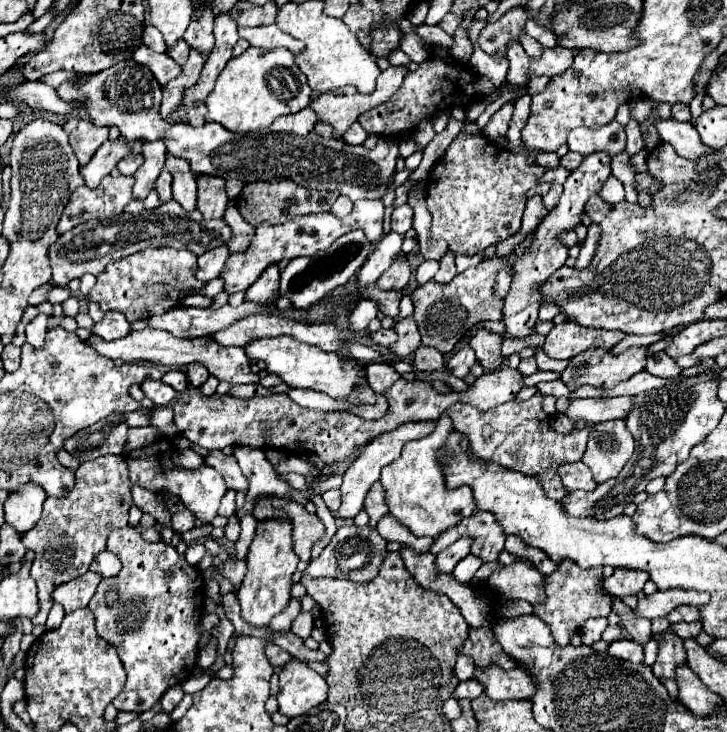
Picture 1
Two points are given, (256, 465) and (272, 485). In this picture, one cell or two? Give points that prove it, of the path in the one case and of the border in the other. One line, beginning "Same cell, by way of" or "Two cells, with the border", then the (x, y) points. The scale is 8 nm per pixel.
Same cell, by way of (261, 479)

